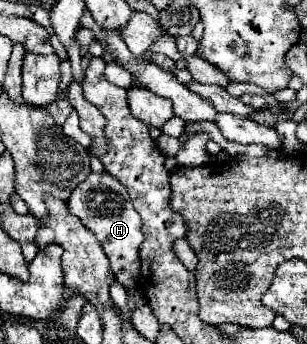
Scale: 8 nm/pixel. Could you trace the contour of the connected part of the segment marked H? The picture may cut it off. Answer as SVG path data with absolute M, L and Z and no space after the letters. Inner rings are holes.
M91 172L89 178L85 182L81 182L81 186L77 186L71 194L71 198L67 200L67 206L69 210L97 236L97 240L101 242L105 254L109 256L111 260L111 268L117 276L117 282L121 286L125 286L127 290L135 288L137 286L137 278L141 274L141 260L139 260L139 246L143 242L143 234L141 234L141 218L139 214L135 212L131 200L127 198L125 194L125 186L113 178L111 174L103 172L103 174L95 174ZM93 192L107 192L99 202L95 202L93 198L89 200L89 196L93 196Z

